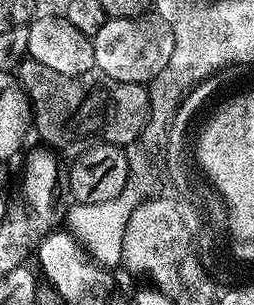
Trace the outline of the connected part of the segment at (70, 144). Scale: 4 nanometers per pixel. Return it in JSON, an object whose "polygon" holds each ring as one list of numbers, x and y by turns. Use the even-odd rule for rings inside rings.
{"polygon":[[25,60,18,67,18,77,32,107,34,130,40,133,39,141,56,151,57,155,75,156,89,145,90,140,107,140,111,145,123,147,140,137,144,126,148,123,148,91,138,82,116,83,110,80,101,70,94,69,82,76,62,76,62,72,54,72,42,64]]}

